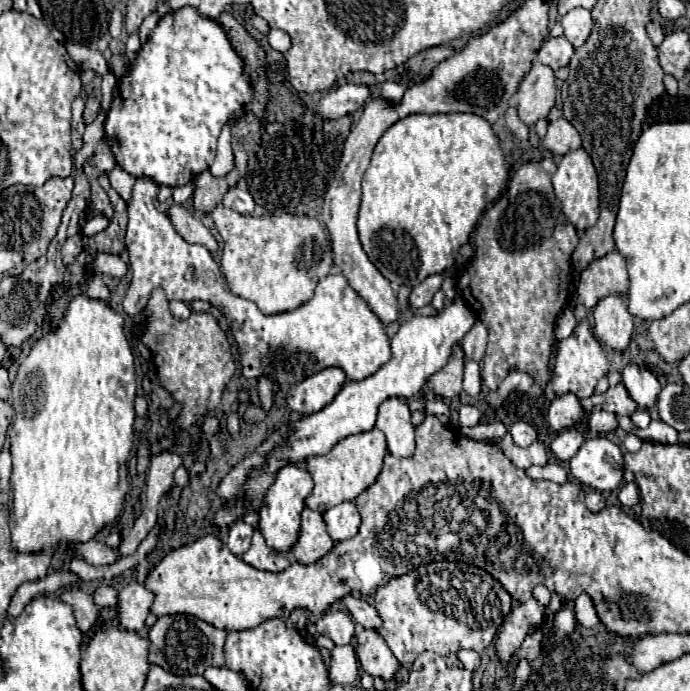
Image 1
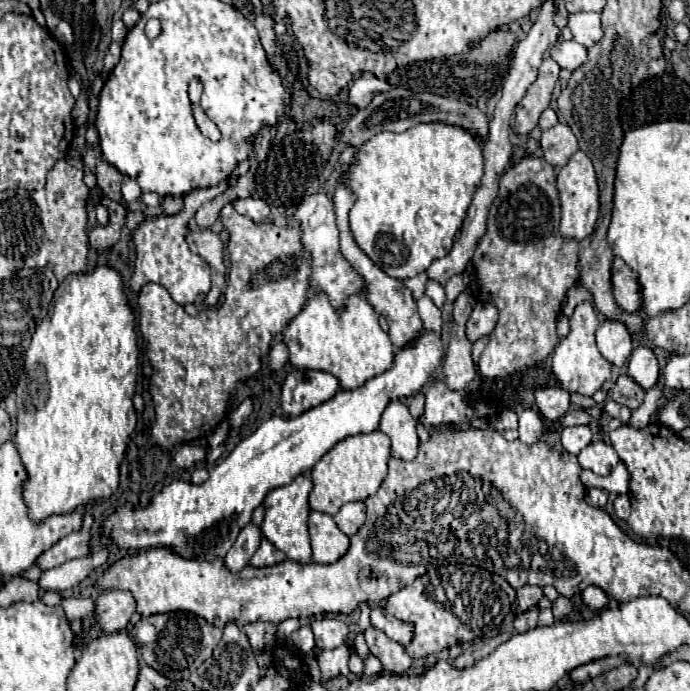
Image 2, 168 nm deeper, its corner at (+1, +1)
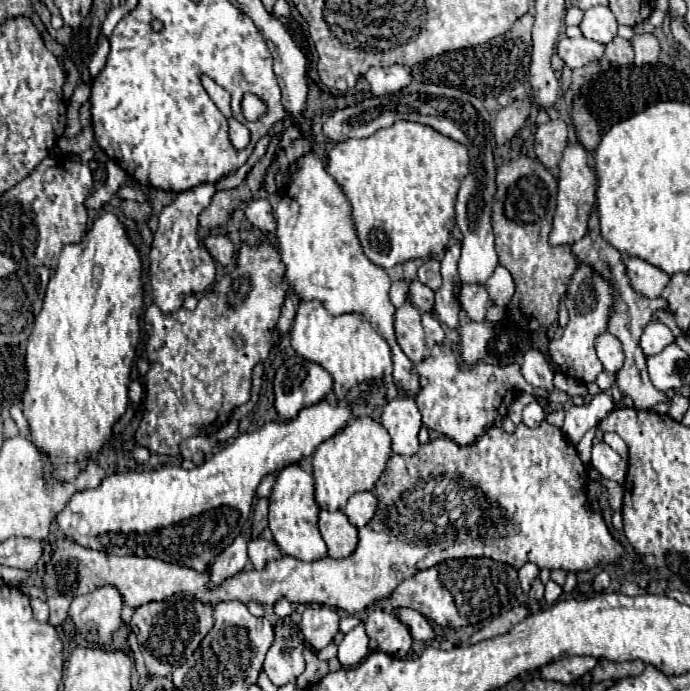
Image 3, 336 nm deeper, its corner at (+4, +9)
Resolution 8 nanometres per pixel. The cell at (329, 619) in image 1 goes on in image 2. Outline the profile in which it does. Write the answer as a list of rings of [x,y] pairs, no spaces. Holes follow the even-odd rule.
[[[337,618],[317,619],[311,622],[311,630],[313,630],[315,646],[319,650],[333,650],[345,644],[349,634],[349,626]]]

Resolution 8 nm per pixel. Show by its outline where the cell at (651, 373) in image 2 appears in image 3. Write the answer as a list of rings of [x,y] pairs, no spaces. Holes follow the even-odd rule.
[[[650,322],[646,328],[644,328],[644,334],[640,338],[640,348],[646,356],[654,356],[658,352],[662,352],[668,344],[674,342],[674,334],[664,326],[664,324],[658,324],[658,322]]]

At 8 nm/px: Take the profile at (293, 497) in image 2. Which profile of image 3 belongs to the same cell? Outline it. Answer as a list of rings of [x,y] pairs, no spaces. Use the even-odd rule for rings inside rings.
[[[298,464],[284,468],[272,486],[272,494],[268,502],[270,502],[268,526],[282,554],[304,562],[314,562],[326,556],[326,544],[318,532],[318,504],[314,500],[312,474],[304,472]]]

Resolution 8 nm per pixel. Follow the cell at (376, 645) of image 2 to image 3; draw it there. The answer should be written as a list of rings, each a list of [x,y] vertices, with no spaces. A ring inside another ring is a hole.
[[[372,610],[366,620],[366,634],[368,638],[378,642],[378,648],[390,656],[406,658],[412,646],[412,636],[404,624],[392,612]]]

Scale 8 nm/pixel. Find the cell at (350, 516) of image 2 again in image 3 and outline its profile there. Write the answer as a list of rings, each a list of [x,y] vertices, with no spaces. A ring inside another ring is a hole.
[[[356,492],[348,498],[348,504],[344,506],[344,514],[356,528],[364,526],[374,516],[374,510],[376,510],[376,496],[372,492]]]

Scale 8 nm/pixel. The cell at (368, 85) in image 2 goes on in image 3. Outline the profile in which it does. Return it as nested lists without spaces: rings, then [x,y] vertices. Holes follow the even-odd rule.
[[[394,64],[388,68],[370,68],[362,78],[368,82],[374,96],[382,96],[388,92],[398,92],[400,88],[410,84],[410,70]]]

